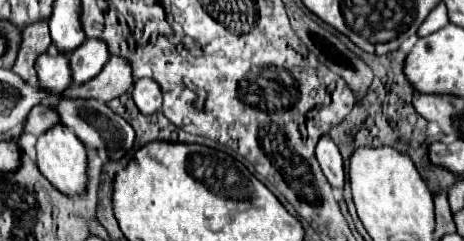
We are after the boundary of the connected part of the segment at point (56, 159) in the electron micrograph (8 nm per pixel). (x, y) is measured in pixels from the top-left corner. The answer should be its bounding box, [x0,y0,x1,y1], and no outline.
[37,126,89,196]

